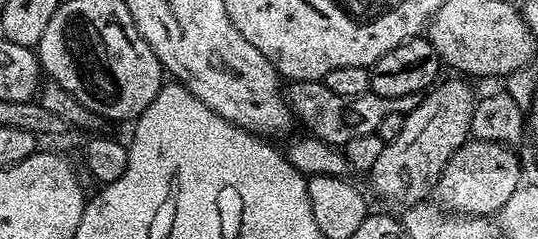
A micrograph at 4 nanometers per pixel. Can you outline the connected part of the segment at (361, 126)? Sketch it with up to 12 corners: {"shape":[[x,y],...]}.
{"shape":[[291,81],[284,96],[303,130],[335,147],[408,114],[419,94],[332,95]]}

